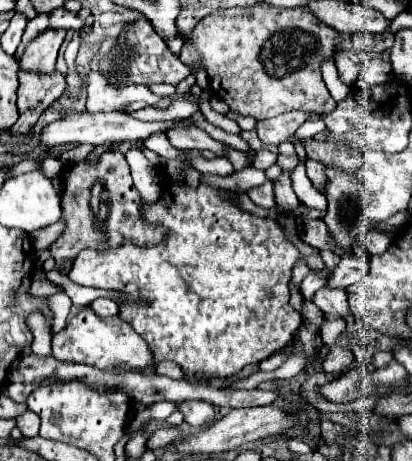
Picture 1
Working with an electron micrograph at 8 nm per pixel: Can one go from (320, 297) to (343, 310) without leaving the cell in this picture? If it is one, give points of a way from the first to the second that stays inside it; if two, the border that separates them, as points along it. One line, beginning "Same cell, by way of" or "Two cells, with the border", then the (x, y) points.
Same cell, by way of (326, 293)

